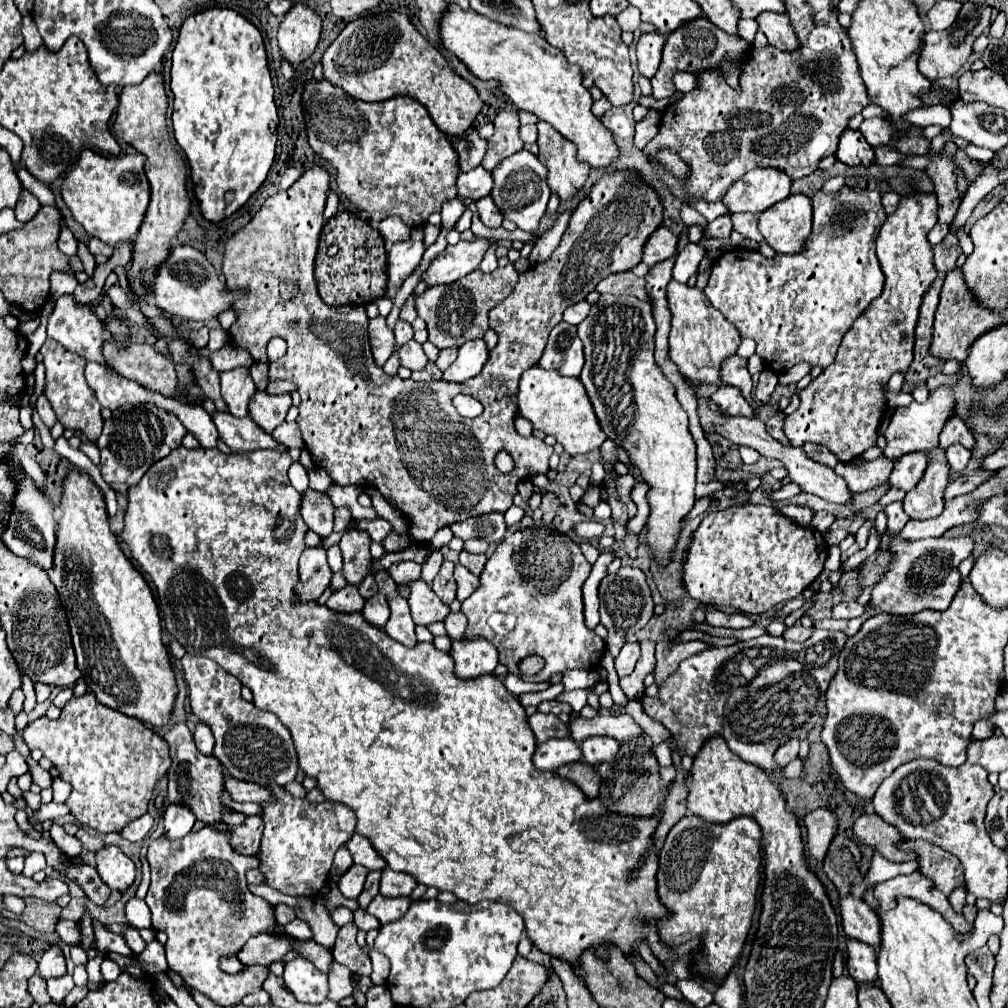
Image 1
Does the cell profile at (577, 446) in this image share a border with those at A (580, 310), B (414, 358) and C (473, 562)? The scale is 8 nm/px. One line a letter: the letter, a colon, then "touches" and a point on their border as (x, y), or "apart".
A: apart
B: apart
C: apart

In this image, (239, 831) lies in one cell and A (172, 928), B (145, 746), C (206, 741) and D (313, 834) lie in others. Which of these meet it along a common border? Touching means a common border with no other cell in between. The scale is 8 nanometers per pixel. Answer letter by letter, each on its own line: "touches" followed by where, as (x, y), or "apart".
A: touches (229, 841)
B: apart
C: apart
D: touches (261, 833)

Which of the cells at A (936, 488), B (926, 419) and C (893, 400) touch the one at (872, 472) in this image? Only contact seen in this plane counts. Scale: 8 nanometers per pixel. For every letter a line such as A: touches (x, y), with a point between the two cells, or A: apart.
A: apart
B: touches (888, 458)
C: apart

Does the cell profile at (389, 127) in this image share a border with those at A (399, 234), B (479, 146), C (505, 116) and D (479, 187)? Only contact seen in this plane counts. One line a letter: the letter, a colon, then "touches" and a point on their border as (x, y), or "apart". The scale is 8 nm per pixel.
A: touches (399, 218)
B: touches (457, 157)
C: apart
D: touches (455, 184)

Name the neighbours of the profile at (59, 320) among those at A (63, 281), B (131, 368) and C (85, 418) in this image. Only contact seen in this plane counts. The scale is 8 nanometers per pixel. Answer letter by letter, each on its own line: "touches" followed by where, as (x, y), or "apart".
A: touches (63, 295)
B: touches (103, 355)
C: touches (67, 349)

